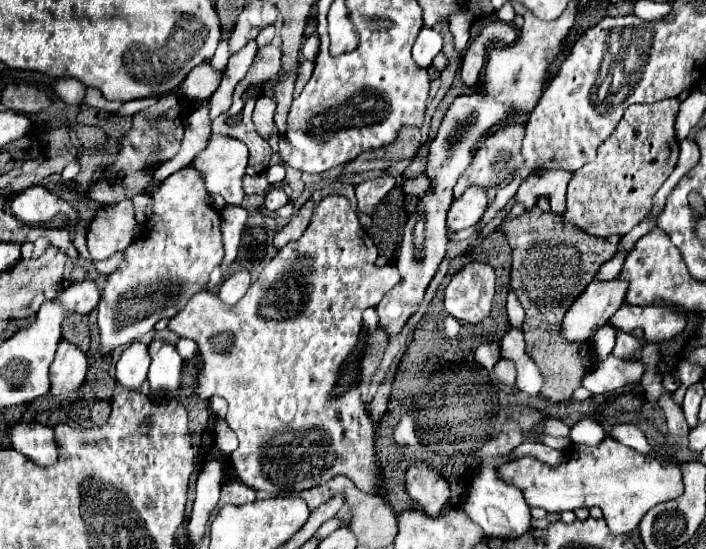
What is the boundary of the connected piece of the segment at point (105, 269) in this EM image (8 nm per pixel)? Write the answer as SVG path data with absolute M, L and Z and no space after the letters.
M122 252L116 254L116 256L112 256L112 258L108 258L108 260L104 260L104 262L90 262L90 264L92 264L100 274L110 274L110 272L114 272L114 270L118 268L120 260L122 260Z

